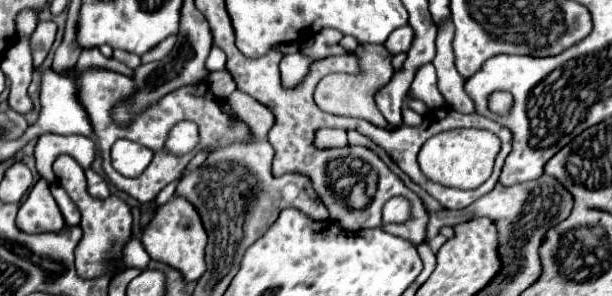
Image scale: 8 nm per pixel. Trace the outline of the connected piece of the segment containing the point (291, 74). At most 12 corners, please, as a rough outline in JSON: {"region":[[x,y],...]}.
{"region":[[296,52],[280,62],[282,88],[302,84],[314,58]]}

